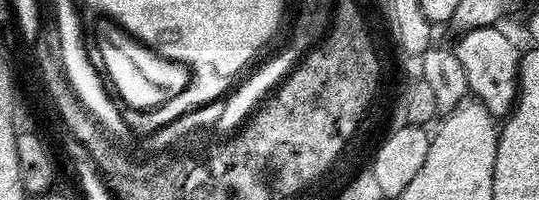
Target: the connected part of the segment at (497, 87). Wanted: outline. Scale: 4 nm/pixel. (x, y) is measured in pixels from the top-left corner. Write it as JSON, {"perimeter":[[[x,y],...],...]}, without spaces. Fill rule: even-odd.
{"perimeter":[[[485,26],[465,31],[456,45],[460,64],[464,64],[464,73],[468,75],[470,94],[482,103],[488,112],[495,116],[505,116],[514,109],[514,99],[518,97],[518,63],[520,50],[502,31],[502,28]]]}

